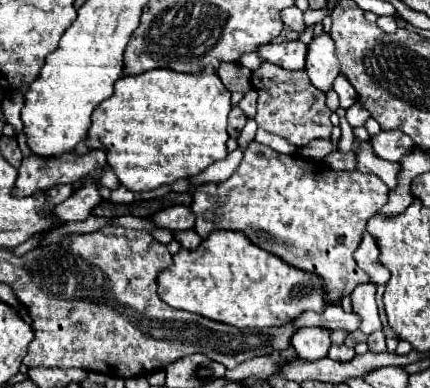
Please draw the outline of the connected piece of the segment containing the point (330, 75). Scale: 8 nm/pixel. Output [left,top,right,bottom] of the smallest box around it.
[306,32,340,92]

